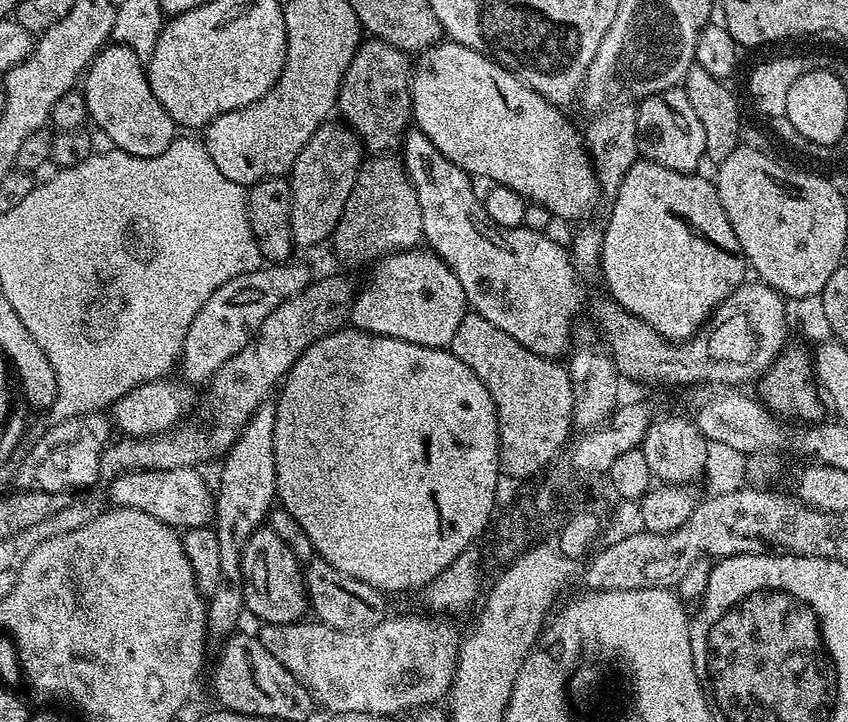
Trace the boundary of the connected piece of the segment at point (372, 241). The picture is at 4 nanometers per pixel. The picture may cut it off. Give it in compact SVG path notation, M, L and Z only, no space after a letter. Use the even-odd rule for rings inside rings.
M376 154L365 159L358 170L354 190L350 190L350 198L346 198L342 218L330 237L330 245L332 244L333 250L336 251L337 258L344 264L368 266L383 256L392 255L393 252L415 248L423 240L422 206L418 206L418 194L410 182L403 159L396 154Z

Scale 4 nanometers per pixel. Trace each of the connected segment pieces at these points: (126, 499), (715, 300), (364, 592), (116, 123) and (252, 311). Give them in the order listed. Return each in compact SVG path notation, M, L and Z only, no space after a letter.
M195 467L170 470L142 469L122 473L107 485L107 499L117 508L142 510L177 530L207 528L216 515L216 497L204 476Z
M643 158L636 160L634 166L630 166L630 170L626 170L626 178L622 178L620 188L616 191L615 197L611 201L611 204L613 203L612 213L608 216L608 225L603 225L602 228L604 241L600 251L599 271L601 273L604 272L604 284L608 287L607 295L615 300L617 304L621 304L627 312L642 318L642 322L646 322L654 330L658 330L658 334L662 334L667 340L673 342L683 342L695 335L703 327L703 324L711 316L714 309L737 286L745 283L746 280L746 276L744 276L744 272L746 273L744 252L738 246L738 238L734 238L734 230L726 218L726 210L722 210L722 202L718 198L716 185L709 177L707 180L706 177L700 175L670 170L666 166L658 166L654 162Z
M320 557L305 565L304 584L307 586L308 603L319 623L343 632L365 632L378 626L389 615L389 597L374 586L342 574L336 567Z
M113 43L101 49L85 73L82 91L86 98L89 119L104 132L117 150L138 157L154 157L162 154L177 137L178 125L166 113L158 98L154 97L143 60L124 44Z
M272 262L242 274L238 278L230 278L198 310L198 318L190 322L190 330L186 330L184 345L180 351L178 372L189 385L208 382L215 372L229 362L259 331L263 322L272 310L277 310L282 302L298 294L310 283L308 268L297 262Z

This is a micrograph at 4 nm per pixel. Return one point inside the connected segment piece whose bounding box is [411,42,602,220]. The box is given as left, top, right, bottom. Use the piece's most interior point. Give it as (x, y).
(489, 122)

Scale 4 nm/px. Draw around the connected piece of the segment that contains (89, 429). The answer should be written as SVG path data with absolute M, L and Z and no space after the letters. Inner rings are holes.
M91 412L74 418L56 420L53 428L48 428L36 440L36 445L28 452L24 460L24 472L32 479L31 483L44 492L88 490L92 483L101 479L100 459L105 445L113 439L114 425L104 412Z

